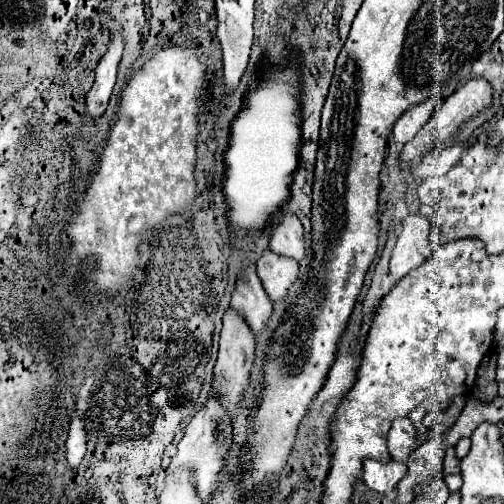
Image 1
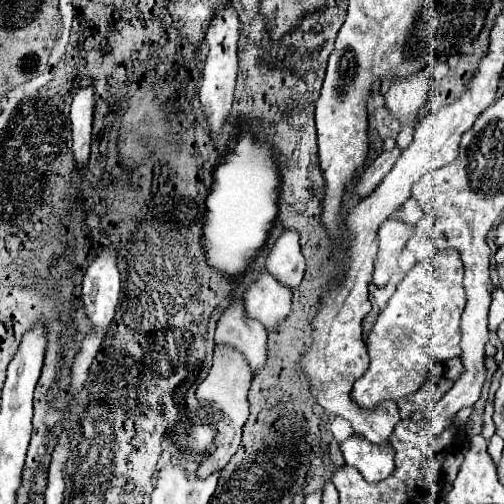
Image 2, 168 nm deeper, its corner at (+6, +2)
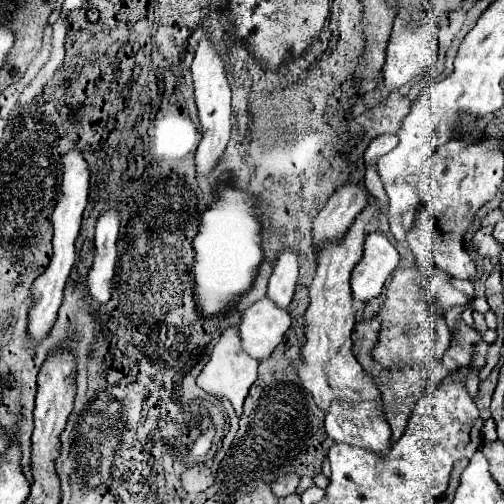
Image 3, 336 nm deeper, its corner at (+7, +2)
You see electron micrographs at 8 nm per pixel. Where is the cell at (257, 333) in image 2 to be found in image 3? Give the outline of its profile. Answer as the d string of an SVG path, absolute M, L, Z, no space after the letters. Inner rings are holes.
M228 328L228 330L224 330L224 334L220 336L220 340L216 342L208 364L204 366L202 374L198 376L198 386L200 386L202 390L206 390L208 394L212 394L214 398L224 398L224 400L228 400L228 402L234 406L236 414L240 416L240 414L242 414L244 398L246 398L250 386L256 382L258 364L260 364L258 360L250 358L250 356L242 350L238 330L236 330L236 328Z

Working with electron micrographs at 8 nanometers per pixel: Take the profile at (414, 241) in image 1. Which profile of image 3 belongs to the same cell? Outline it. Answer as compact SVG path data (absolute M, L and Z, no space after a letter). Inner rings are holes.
M372 232L366 236L362 260L356 264L350 276L350 288L354 300L368 302L380 296L388 276L398 266L398 250L392 246L386 234Z

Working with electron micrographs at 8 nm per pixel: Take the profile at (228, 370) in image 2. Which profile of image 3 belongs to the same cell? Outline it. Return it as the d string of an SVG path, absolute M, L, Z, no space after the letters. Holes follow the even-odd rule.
M222 400L222 404L226 406L228 420L230 420L230 428L228 428L228 434L226 434L224 440L222 440L222 448L216 452L216 456L212 458L212 462L194 464L194 466L190 466L188 470L184 470L182 476L180 476L182 488L184 488L188 494L192 494L192 496L200 496L208 486L214 484L214 480L216 480L216 470L218 470L222 458L226 456L226 452L228 452L228 448L230 448L230 444L232 444L232 440L234 440L234 436L236 436L236 432L238 432L236 412L232 410L232 406L230 406L226 400Z

